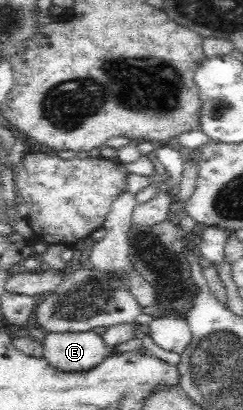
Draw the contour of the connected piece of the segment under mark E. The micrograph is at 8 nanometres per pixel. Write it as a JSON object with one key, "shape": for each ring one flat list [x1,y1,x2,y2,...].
{"shape":[[93,331,49,332,42,345,44,361,62,373,89,372,110,356,104,340]]}

